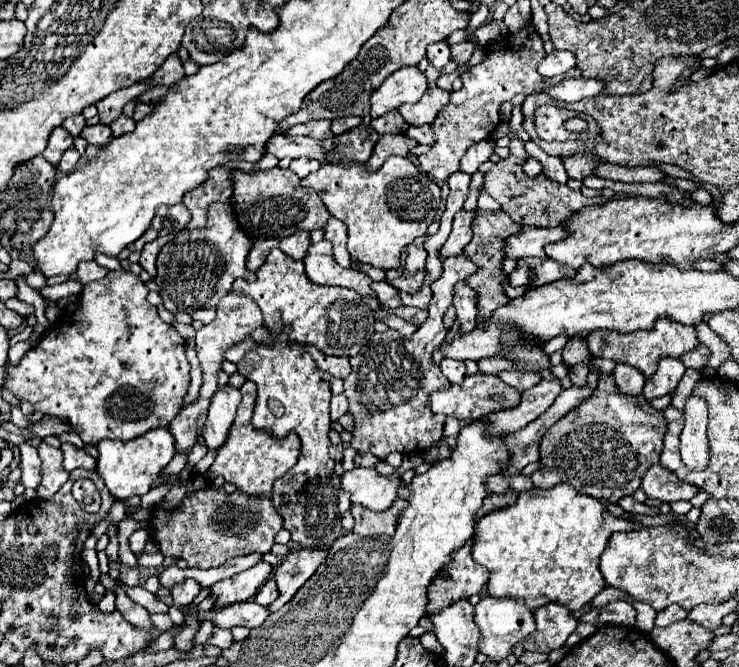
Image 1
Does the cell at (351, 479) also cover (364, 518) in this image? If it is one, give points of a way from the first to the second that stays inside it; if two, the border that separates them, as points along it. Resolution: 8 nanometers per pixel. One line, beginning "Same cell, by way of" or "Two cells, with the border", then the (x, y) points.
Two cells, with the border (352, 504), (362, 505), (367, 509), (371, 509), (371, 511), (381, 512), (389, 509), (389, 507), (393, 504), (393, 501), (397, 498)

